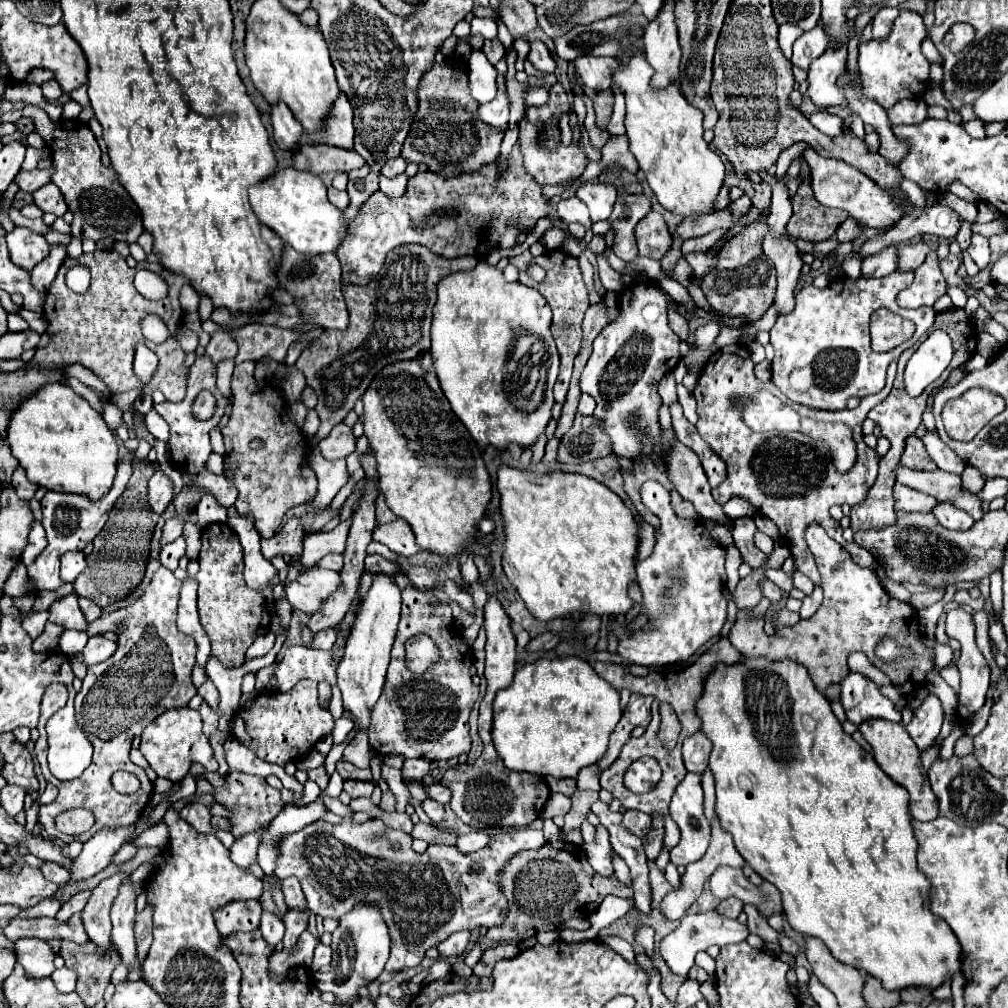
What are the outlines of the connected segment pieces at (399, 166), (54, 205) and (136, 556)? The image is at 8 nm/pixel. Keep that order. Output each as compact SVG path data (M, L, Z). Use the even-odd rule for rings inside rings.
M396 157L396 159L390 159L380 173L382 173L384 177L396 177L396 175L404 173L404 169L406 169L406 161L404 161L402 157Z
M48 183L40 189L36 189L36 193L32 193L34 203L44 211L44 213L54 213L56 217L62 217L68 207L64 201L64 195L60 193L60 189L56 189L54 183Z
M134 459L132 477L124 489L124 493L118 497L116 505L112 507L112 513L108 515L108 521L100 535L94 539L94 549L88 555L88 567L86 571L74 581L74 591L80 597L86 597L94 601L100 607L108 607L124 597L128 597L144 579L148 555L150 555L150 539L154 533L154 527L158 523L158 515L148 505L148 493L146 485L152 477L154 469L148 463L140 463Z

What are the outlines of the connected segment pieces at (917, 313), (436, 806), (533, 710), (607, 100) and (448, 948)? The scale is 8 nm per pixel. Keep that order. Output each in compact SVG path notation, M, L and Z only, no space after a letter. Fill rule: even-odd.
M894 271L880 279L860 277L852 281L850 277L840 275L822 289L814 285L802 287L796 295L794 313L778 315L770 329L770 343L776 351L772 359L772 383L790 401L814 409L846 409L846 401L850 397L878 393L884 387L888 365L898 361L902 351L912 347L934 323L936 311L932 307L898 307L896 295L912 281L912 271ZM880 307L916 323L914 337L888 353L876 353L870 349L870 315Z
M428 799L428 801L424 801L422 803L422 809L424 809L424 813L436 823L436 825L440 825L444 819L446 819L446 813L444 813L444 807L440 805L440 803L436 803L436 801L432 801L432 799Z
M538 659L520 667L512 685L496 695L492 739L512 771L576 777L582 767L604 757L620 715L618 691L598 677L586 659Z
M610 89L598 91L594 97L594 111L596 111L596 125L600 129L606 129L610 115L612 115L612 105L614 105L614 95Z
M460 931L460 933L452 933L446 941L442 941L438 945L438 953L440 957L452 957L452 955L462 955L468 947L470 941L470 933L468 931Z

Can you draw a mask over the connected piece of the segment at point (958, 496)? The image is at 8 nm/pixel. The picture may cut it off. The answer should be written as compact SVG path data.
M900 467L896 471L896 481L902 485L908 485L912 489L918 489L926 495L932 495L938 501L948 501L948 503L956 505L958 509L964 509L966 513L970 513L974 519L982 519L982 515L984 515L982 501L978 499L978 495L962 489L960 475L952 475L942 469L914 471L914 469Z

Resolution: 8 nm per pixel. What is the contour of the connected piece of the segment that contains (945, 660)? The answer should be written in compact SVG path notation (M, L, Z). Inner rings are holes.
M936 643L934 645L935 651L935 670L940 671L953 660L954 651L949 645Z

